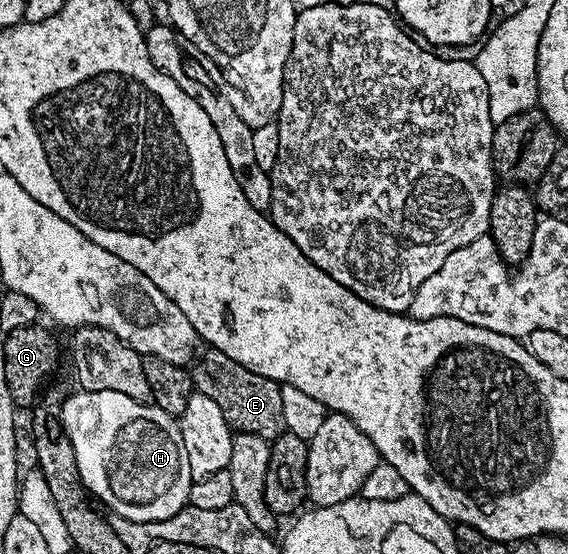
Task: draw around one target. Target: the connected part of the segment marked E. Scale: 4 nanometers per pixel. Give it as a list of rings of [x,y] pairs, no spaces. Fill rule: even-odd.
[[[207,347],[205,351],[192,364],[194,387],[197,391],[208,394],[208,398],[212,398],[216,406],[220,406],[231,429],[234,432],[260,434],[260,438],[271,442],[281,432],[285,432],[284,405],[280,399],[282,385],[272,378],[264,378],[264,374],[256,374],[240,366],[240,362],[232,362],[232,358],[228,358],[228,354],[220,350]]]

